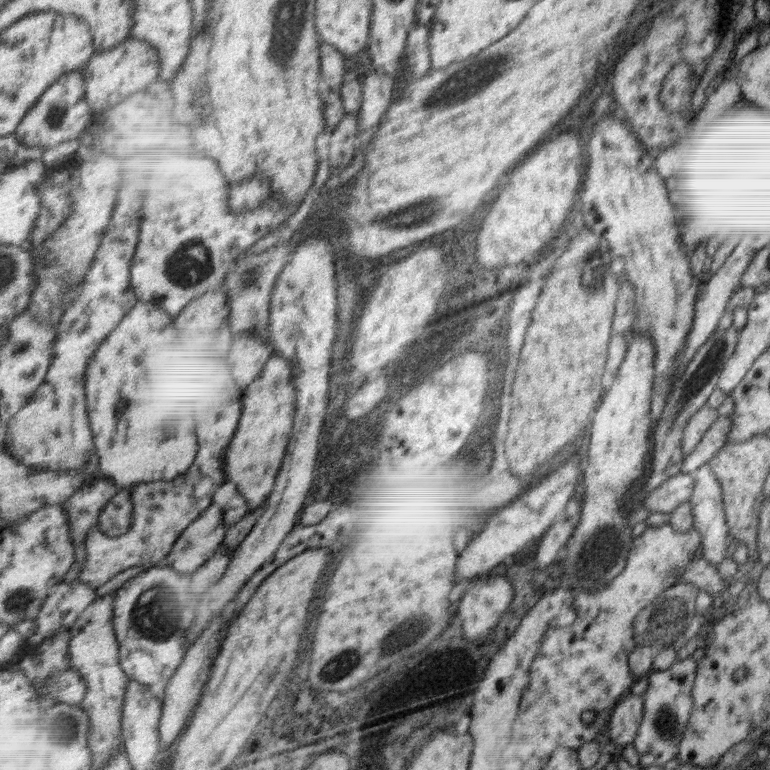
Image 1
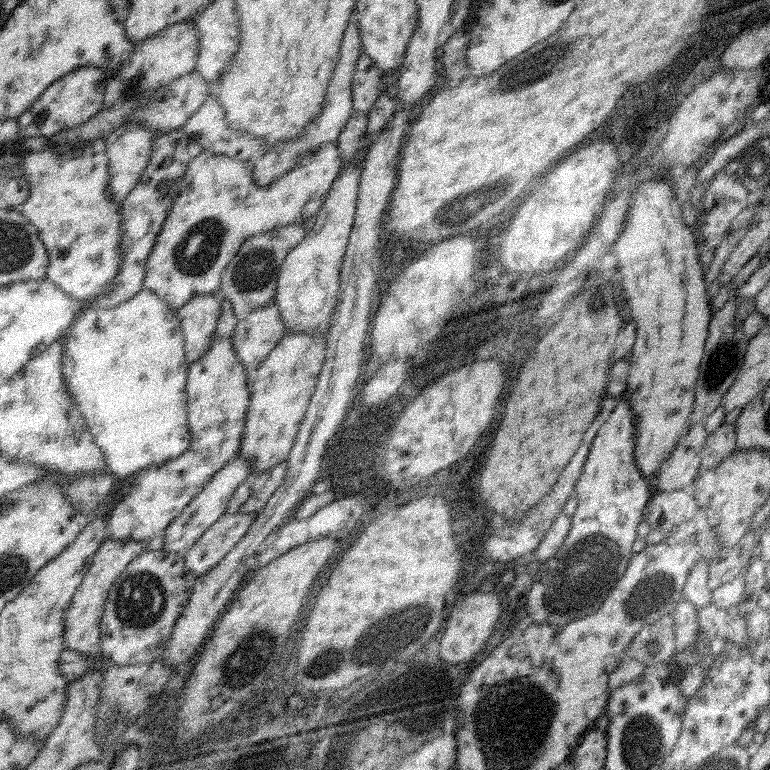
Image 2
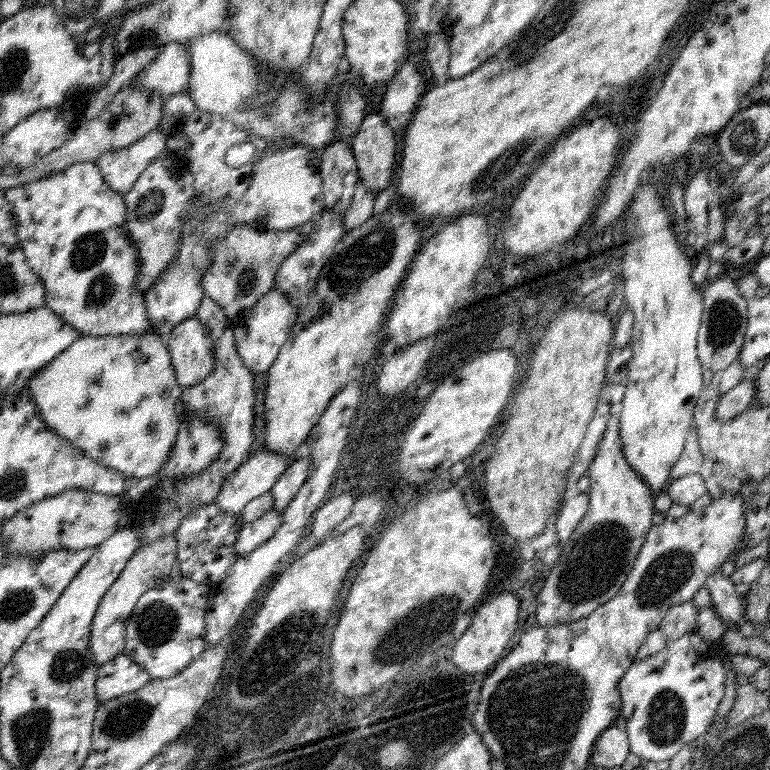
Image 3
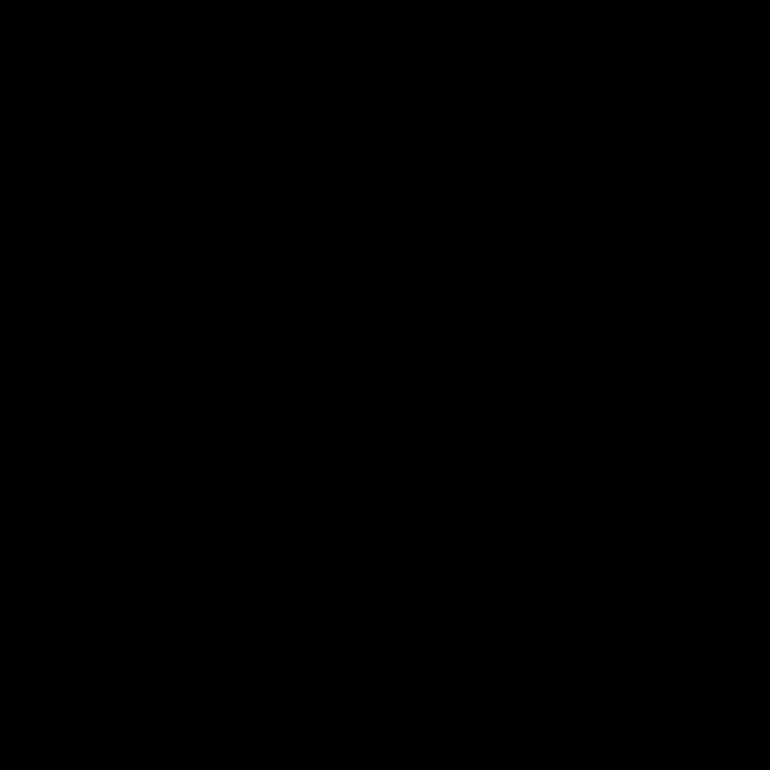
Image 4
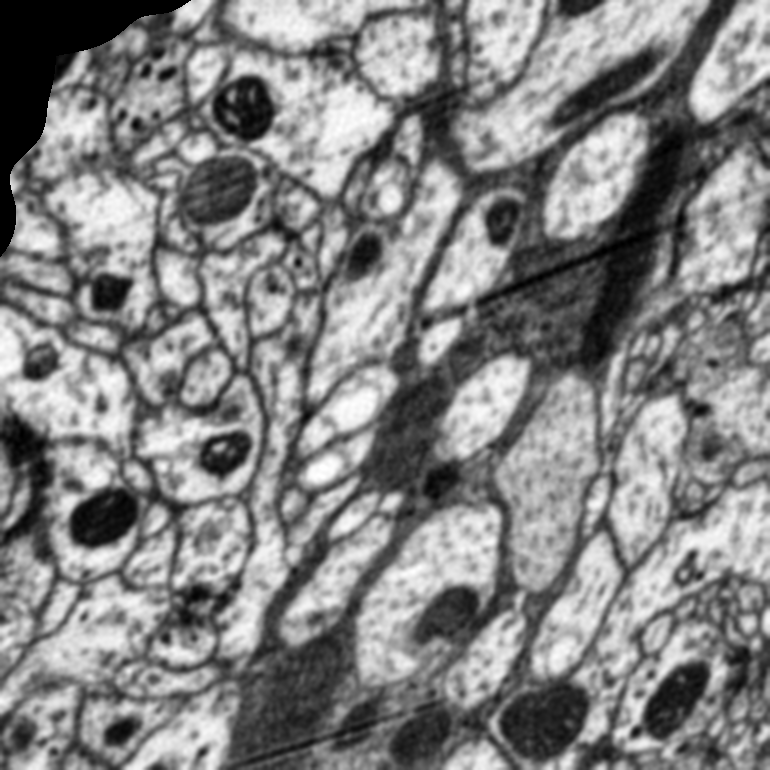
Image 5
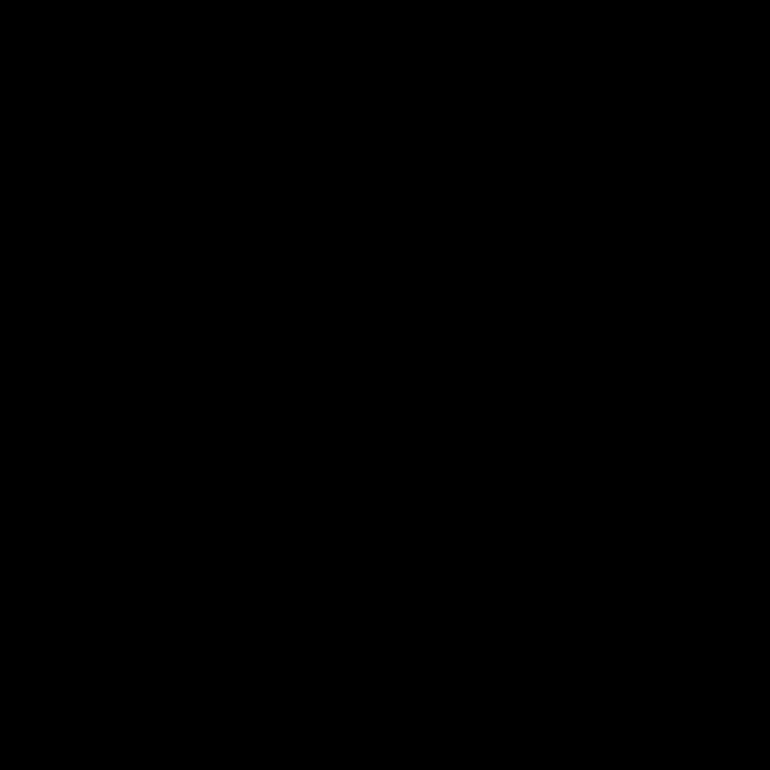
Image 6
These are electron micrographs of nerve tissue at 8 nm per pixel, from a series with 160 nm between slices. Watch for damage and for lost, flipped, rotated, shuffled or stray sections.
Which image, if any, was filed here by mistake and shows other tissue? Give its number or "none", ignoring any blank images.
none

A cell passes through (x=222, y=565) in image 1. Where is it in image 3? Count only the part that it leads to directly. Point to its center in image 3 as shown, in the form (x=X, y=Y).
(x=251, y=536)

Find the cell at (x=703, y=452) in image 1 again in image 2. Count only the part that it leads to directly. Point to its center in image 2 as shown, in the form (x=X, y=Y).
(x=721, y=444)

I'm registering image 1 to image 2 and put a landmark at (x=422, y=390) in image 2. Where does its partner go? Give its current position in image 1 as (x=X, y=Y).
(x=422, y=387)

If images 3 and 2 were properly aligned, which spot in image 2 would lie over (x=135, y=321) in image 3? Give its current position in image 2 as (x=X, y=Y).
(x=141, y=302)

